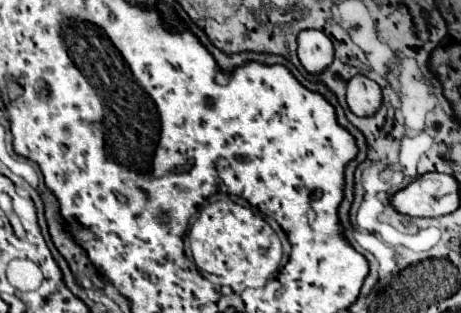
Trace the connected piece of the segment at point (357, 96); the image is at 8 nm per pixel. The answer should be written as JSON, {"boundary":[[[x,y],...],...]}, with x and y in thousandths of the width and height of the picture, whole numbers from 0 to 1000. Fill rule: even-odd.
{"boundary":[[[774,236],[753,268],[753,332],[770,371],[805,371],[829,326],[822,272],[787,236]]]}

